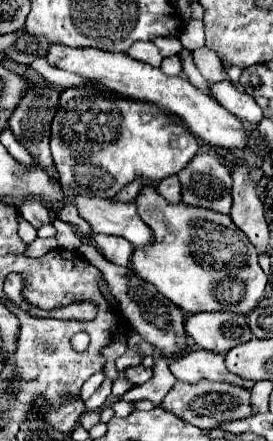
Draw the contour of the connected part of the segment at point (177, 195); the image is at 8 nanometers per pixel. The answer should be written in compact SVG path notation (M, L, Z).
M177 176L165 178L163 182L157 184L157 192L159 192L165 200L169 200L171 204L181 202L181 186L179 186L179 178L177 178Z

